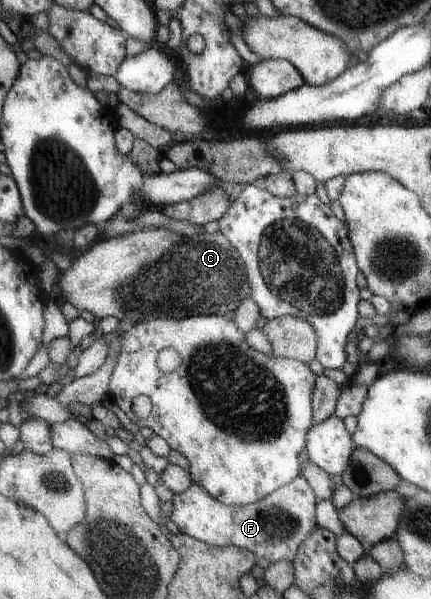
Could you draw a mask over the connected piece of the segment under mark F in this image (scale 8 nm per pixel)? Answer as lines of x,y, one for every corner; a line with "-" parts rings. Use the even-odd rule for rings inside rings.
299,475
260,501
248,505
218,503
193,481
182,493
173,494
170,502
173,505
170,518
179,533
217,548
234,546
243,549
268,564
291,562
298,546
318,527
315,521
317,501
305,479

